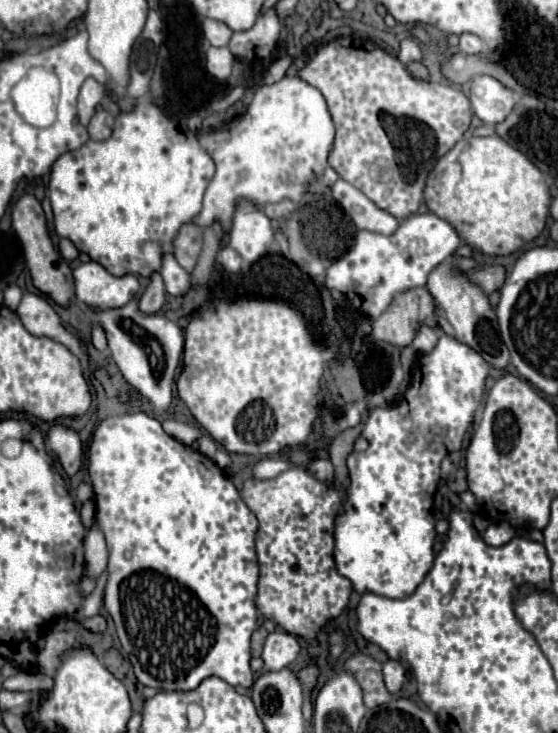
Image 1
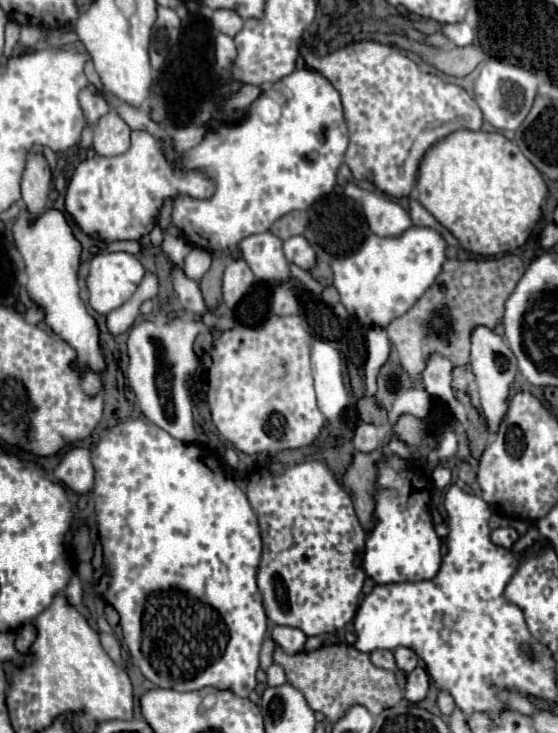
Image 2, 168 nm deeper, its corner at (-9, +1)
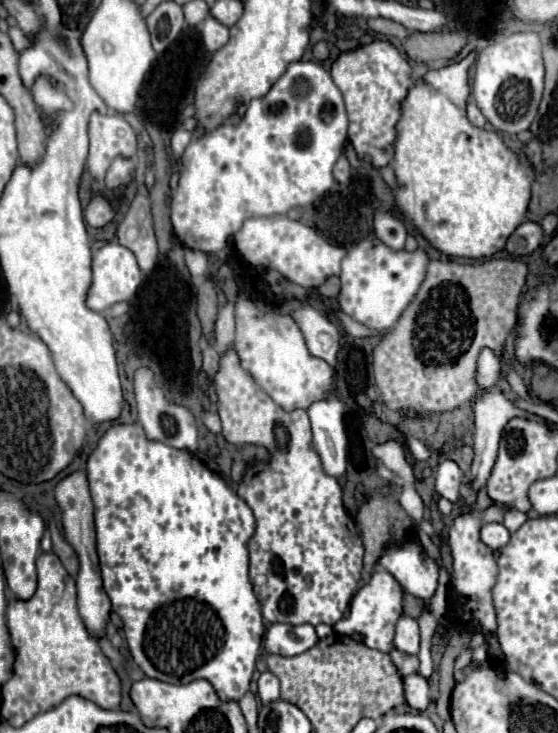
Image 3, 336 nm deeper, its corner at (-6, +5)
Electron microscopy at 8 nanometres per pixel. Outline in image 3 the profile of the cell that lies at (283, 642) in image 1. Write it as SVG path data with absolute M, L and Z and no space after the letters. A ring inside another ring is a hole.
M262 672L258 678L258 696L262 700L262 704L268 704L272 700L280 698L280 680L276 674L272 672Z

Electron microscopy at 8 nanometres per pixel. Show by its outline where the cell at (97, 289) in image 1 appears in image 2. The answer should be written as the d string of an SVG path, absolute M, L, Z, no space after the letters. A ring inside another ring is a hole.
M103 252L103 254L97 254L91 260L91 268L89 268L89 274L87 274L89 306L97 314L109 314L111 310L123 306L133 296L133 292L137 290L137 284L141 282L143 274L145 274L145 268L129 252Z

